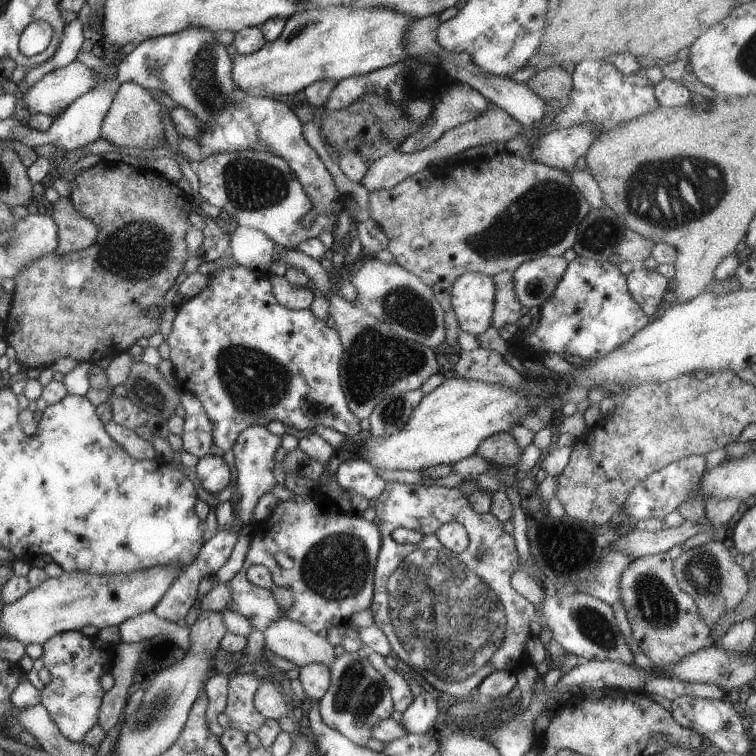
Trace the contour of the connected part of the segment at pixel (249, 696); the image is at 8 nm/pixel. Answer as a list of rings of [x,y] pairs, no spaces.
[[[235,674],[228,680],[226,704],[223,713],[229,720],[229,727],[244,732],[255,732],[264,722],[264,717],[254,708],[254,693],[259,684],[253,674]]]

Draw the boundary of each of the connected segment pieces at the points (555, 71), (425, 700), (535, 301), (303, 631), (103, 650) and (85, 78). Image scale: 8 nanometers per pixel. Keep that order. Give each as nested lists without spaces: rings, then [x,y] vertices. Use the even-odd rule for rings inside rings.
[[[560,67],[543,68],[536,71],[535,76],[529,78],[526,84],[545,101],[551,99],[564,101],[571,91],[572,76]]]
[[[421,691],[419,696],[415,696],[413,701],[402,713],[399,721],[406,734],[423,734],[433,731],[433,724],[438,713],[438,704],[436,699],[425,691]]]
[[[541,256],[523,262],[513,273],[512,282],[517,301],[529,309],[540,307],[558,286],[567,267],[562,256]]]
[[[275,618],[262,632],[264,649],[297,667],[312,663],[331,667],[336,658],[331,644],[297,622]]]
[[[67,631],[51,636],[43,642],[42,647],[40,658],[51,680],[40,690],[40,703],[61,735],[74,740],[97,723],[97,712],[104,694],[99,679],[109,672],[113,646],[101,642],[96,635],[85,637],[79,631]]]
[[[75,60],[27,86],[27,92],[22,93],[21,97],[25,103],[23,106],[30,115],[40,113],[55,118],[92,88],[93,78],[93,69]]]

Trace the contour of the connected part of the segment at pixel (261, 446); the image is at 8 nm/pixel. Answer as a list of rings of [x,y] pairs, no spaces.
[[[252,425],[239,432],[231,447],[235,457],[235,470],[237,471],[234,493],[237,500],[234,504],[234,514],[243,526],[251,525],[250,518],[257,501],[276,485],[272,470],[275,466],[273,453],[280,446],[280,437],[271,435],[263,426]]]

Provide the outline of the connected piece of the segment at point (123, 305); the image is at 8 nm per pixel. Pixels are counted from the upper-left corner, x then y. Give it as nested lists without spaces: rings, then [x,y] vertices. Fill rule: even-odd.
[[[118,159],[101,160],[83,170],[81,174],[77,174],[73,181],[70,182],[71,191],[68,195],[73,209],[78,212],[81,217],[91,220],[97,230],[97,241],[88,248],[71,252],[67,255],[57,255],[55,252],[44,255],[37,261],[32,261],[24,270],[21,270],[13,279],[15,280],[15,290],[12,294],[9,313],[4,320],[4,333],[1,337],[7,346],[15,351],[16,361],[20,365],[24,365],[28,369],[45,369],[59,358],[68,357],[75,360],[78,364],[92,365],[96,361],[104,357],[115,357],[124,355],[129,346],[133,345],[140,338],[149,339],[153,334],[158,333],[160,325],[160,315],[163,313],[165,306],[164,294],[172,288],[175,279],[181,272],[184,262],[188,260],[190,254],[186,251],[185,231],[190,226],[187,222],[187,212],[191,211],[191,204],[188,201],[189,189],[184,184],[168,182],[165,178],[159,176],[148,168],[134,168],[130,165],[122,163]]]

